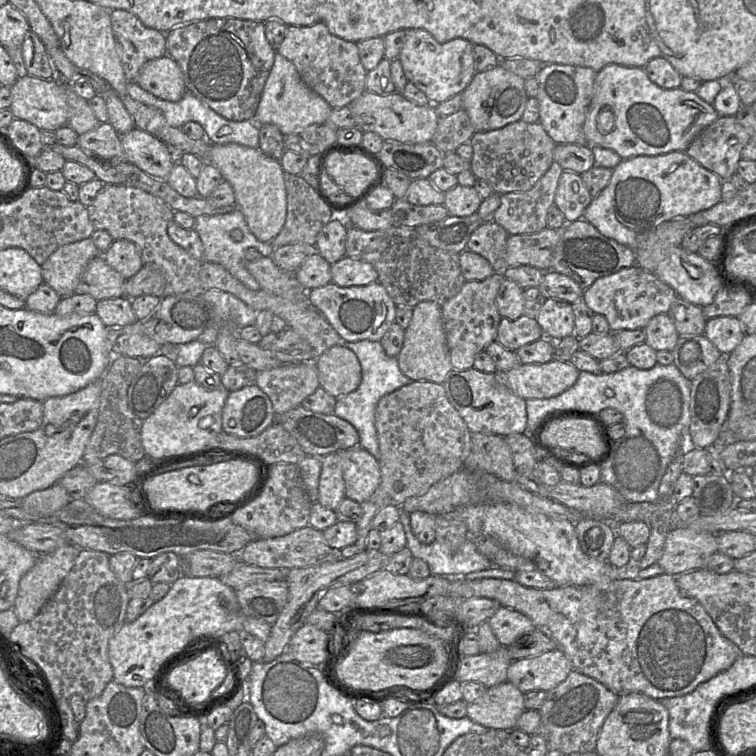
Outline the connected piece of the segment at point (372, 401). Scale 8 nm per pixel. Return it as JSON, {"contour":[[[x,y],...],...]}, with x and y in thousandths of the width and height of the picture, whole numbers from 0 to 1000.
{"contour":[[[503,451],[456,452],[455,458],[472,471],[478,483],[479,504],[470,517],[444,526],[442,548],[467,562],[475,574],[475,590],[501,610],[503,595],[496,563],[499,534],[507,524],[544,507],[545,503],[530,492],[525,474],[511,468]]]}

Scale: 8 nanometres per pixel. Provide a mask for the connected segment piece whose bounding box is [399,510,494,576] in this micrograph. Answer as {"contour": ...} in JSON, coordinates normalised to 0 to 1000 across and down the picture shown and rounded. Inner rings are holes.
{"contour":[[[529,675],[528,689],[536,702],[537,722],[548,738],[556,738],[566,746],[573,761],[615,762],[653,749],[624,714],[618,713],[604,729],[597,729],[579,713],[570,720],[560,720],[545,704],[540,679]]]}

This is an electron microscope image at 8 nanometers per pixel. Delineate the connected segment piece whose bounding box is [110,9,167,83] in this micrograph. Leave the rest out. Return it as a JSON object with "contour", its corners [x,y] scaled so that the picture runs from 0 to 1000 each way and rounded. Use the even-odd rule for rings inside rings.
{"contour":[[[147,13],[146,25],[167,106],[179,108],[193,82],[221,71],[220,44],[190,34],[165,13]]]}

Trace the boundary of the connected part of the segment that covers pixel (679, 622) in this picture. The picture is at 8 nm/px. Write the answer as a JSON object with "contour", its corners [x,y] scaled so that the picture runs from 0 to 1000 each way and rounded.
{"contour":[[[876,758],[870,762],[853,766],[816,765],[803,778],[788,778],[784,774],[757,774],[735,775],[730,779],[716,779],[692,775],[681,767],[646,763],[616,767],[612,771],[606,771],[606,792],[616,792],[623,790],[656,792],[660,795],[663,802],[681,806],[698,815],[704,820],[709,833],[718,836],[734,848],[737,853],[735,858],[741,858],[746,862],[750,870],[755,874],[761,886],[765,886],[767,890],[792,901],[817,919],[843,915],[868,926],[903,921],[918,914],[927,903],[937,901],[946,893],[966,884],[975,870],[981,866],[976,854],[974,854],[954,837],[929,799],[919,791],[905,787],[894,772],[893,762],[882,758]]]}

